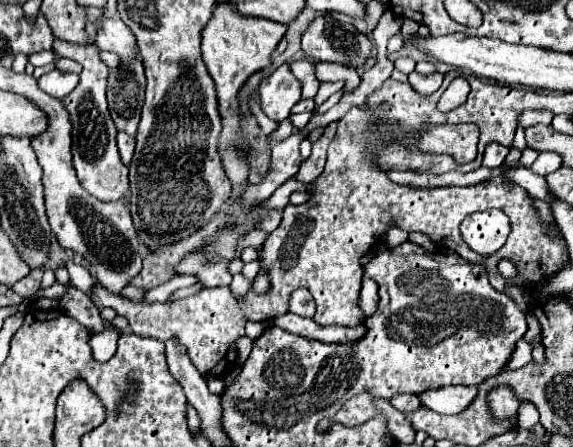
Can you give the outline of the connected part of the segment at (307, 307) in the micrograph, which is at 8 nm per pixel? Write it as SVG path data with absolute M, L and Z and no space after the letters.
M296 288L296 290L290 294L288 310L290 310L290 312L298 312L300 316L312 318L312 314L314 314L314 310L316 310L316 304L314 304L312 294L310 294L306 288Z

